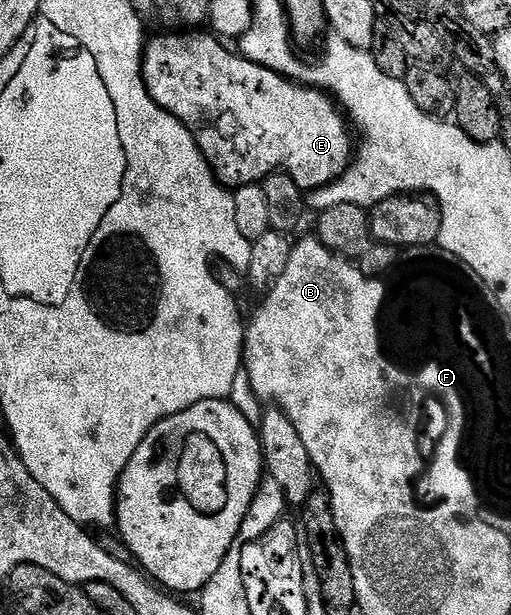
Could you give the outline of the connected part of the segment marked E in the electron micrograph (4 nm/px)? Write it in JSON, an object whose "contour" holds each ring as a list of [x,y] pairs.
{"contour":[[[160,32],[155,35],[157,38],[149,37],[144,48],[142,69],[148,95],[163,110],[173,114],[194,135],[202,156],[207,160],[211,170],[215,172],[217,180],[229,188],[237,188],[239,186],[263,183],[264,179],[269,178],[271,174],[283,172],[290,175],[299,184],[301,190],[311,192],[323,186],[329,186],[335,178],[342,177],[354,157],[354,138],[350,133],[349,123],[346,121],[339,105],[325,91],[298,82],[292,82],[290,79],[282,77],[278,72],[270,72],[270,68],[262,68],[258,64],[246,60],[244,55],[235,49],[232,49],[233,51],[227,50],[224,47],[227,45],[219,37],[213,36],[208,32],[205,32],[205,34],[200,33],[204,32]]]}

